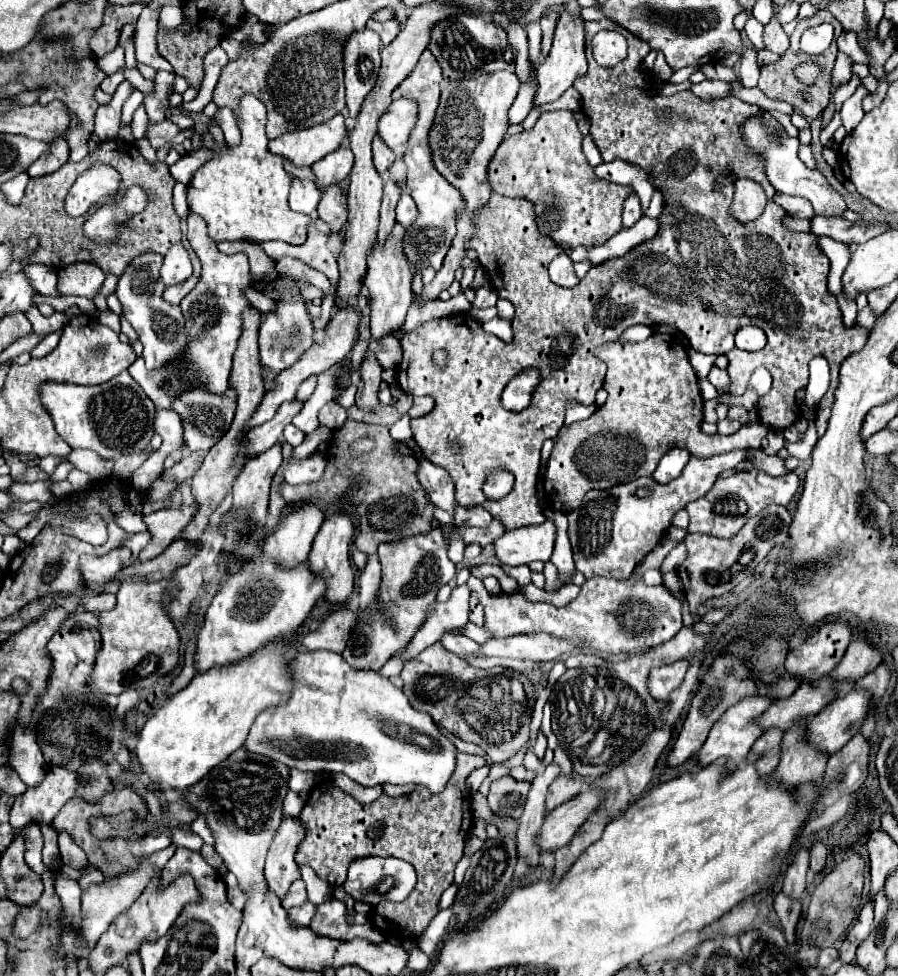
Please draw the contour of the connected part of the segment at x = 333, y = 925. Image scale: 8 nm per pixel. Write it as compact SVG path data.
M340 900L320 904L316 916L310 922L312 932L328 936L328 938L336 938L336 940L364 938L374 944L380 944L386 940L384 934L380 934L380 930L372 922L366 922L362 926L348 926L344 920L344 912L346 912L346 906Z

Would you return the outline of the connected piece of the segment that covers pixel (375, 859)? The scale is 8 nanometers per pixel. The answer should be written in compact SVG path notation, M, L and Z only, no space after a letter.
M368 856L360 858L350 864L348 878L344 882L344 890L354 900L364 900L372 906L390 900L390 902L402 902L410 896L410 892L416 886L416 870L404 860L398 858L380 858L380 856Z

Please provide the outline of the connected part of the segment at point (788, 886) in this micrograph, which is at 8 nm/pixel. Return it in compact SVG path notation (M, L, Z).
M800 848L794 858L792 864L786 868L784 872L784 886L782 892L788 894L790 898L802 902L802 894L806 892L808 884L806 884L806 872L808 872L808 850Z

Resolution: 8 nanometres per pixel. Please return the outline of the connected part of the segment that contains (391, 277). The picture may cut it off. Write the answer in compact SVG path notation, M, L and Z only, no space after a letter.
M396 224L392 234L388 236L386 244L380 246L376 244L372 254L368 256L368 274L364 286L370 290L370 328L372 328L372 338L382 340L384 336L396 336L406 320L406 312L412 304L412 272L410 272L410 262L406 262L406 254L402 254L402 238L406 234L406 228L402 224Z

